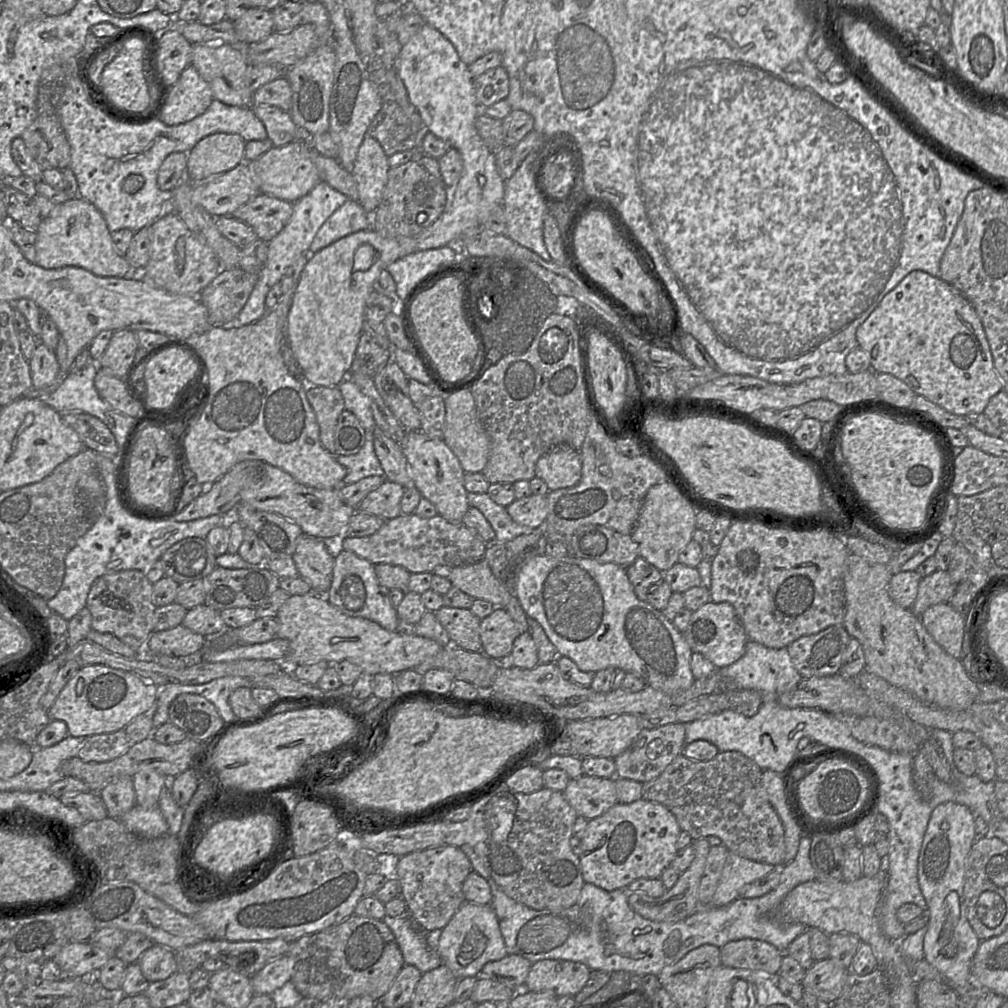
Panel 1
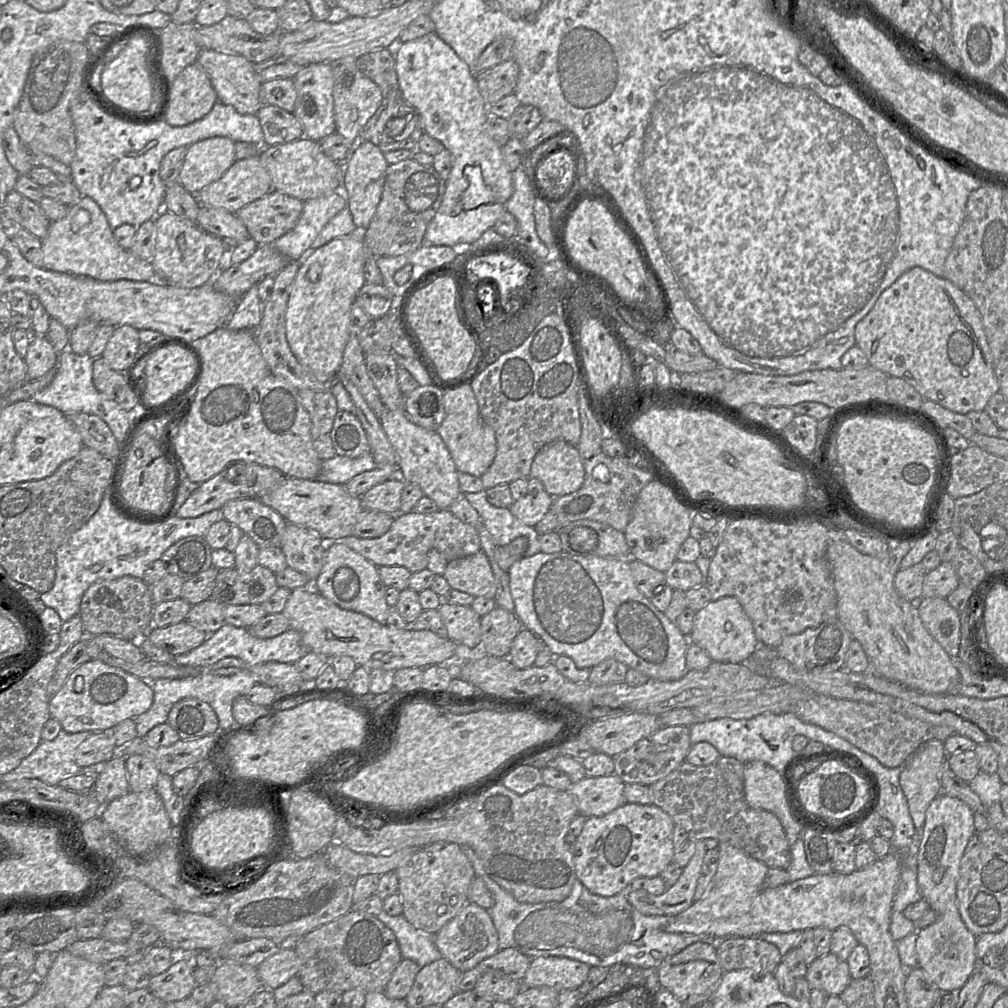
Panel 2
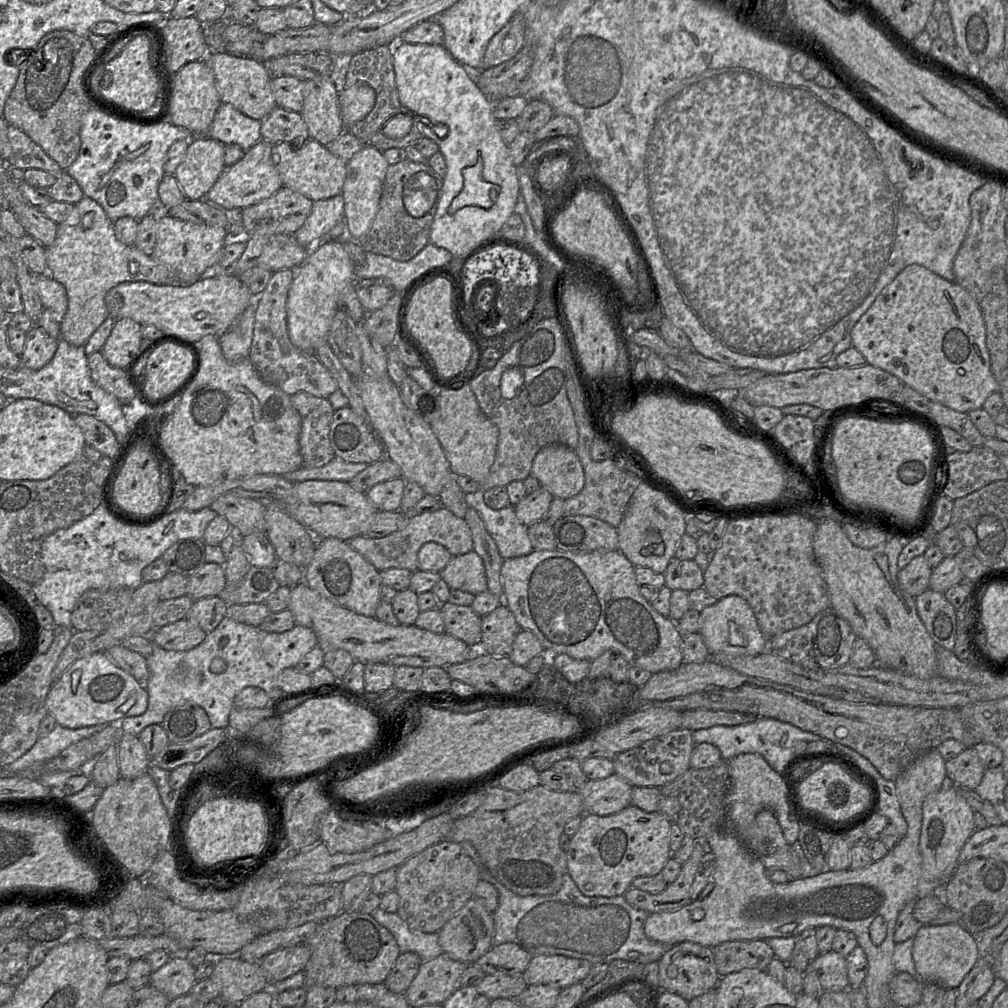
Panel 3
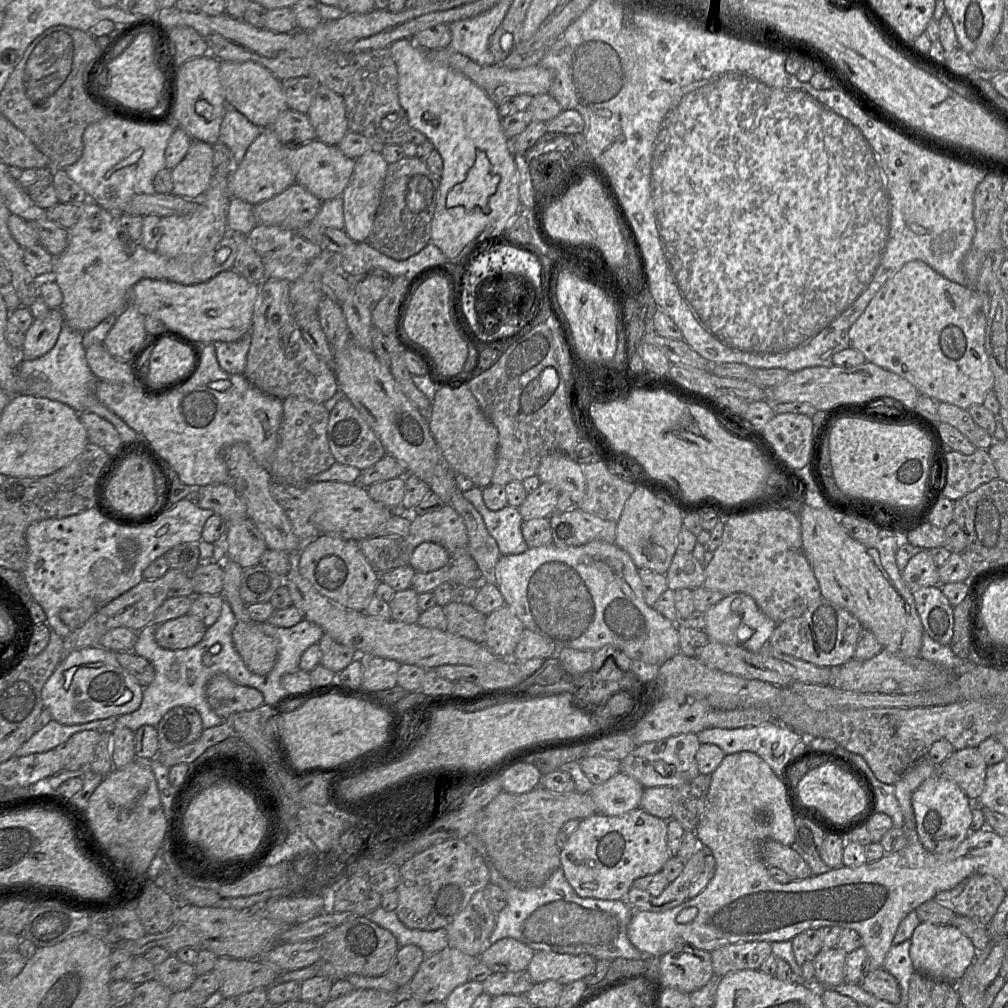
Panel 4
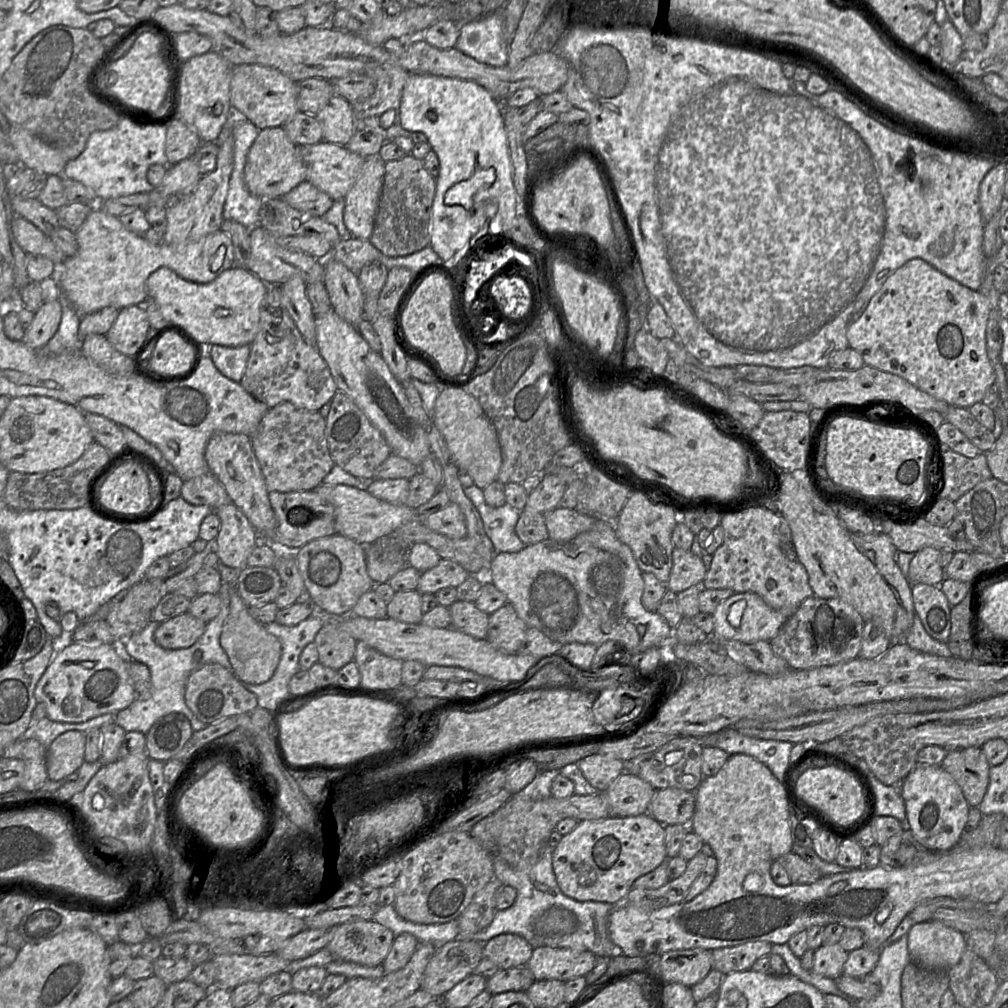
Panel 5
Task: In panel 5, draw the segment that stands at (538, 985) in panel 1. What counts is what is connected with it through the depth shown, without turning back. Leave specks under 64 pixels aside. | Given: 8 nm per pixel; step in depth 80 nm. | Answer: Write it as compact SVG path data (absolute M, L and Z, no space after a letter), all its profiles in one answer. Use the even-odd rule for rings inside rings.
M542 946L533 949L527 963L536 981L563 982L585 976L596 963L597 956L588 950Z

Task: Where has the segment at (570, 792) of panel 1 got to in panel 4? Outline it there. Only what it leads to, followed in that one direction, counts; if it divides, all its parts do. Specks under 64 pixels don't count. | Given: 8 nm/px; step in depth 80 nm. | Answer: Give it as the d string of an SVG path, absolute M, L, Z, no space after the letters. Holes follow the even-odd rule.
M619 771L607 781L593 785L590 795L599 813L618 816L640 806L643 790L636 779Z

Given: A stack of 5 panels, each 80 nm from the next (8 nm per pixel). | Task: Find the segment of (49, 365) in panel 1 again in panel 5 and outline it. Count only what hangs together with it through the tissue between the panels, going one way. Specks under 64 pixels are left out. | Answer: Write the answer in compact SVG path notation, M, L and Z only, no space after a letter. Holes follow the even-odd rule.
M58 300L44 302L34 313L30 326L25 330L24 342L33 350L41 350L57 332L62 317Z

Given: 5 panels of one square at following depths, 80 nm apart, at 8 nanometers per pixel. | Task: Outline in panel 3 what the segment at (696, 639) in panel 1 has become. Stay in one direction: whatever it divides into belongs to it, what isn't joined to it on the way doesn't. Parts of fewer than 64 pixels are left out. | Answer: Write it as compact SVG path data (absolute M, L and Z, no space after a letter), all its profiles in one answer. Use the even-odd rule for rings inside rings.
M728 595L704 608L699 633L711 654L758 655L768 649L770 640L761 631L749 603L738 595Z

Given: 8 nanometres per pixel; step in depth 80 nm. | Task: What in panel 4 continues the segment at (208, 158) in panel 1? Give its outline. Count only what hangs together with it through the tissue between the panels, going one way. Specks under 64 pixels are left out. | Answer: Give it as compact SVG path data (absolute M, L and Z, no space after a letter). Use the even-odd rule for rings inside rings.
M193 140L185 157L171 170L172 194L185 198L203 194L214 171L212 145Z

